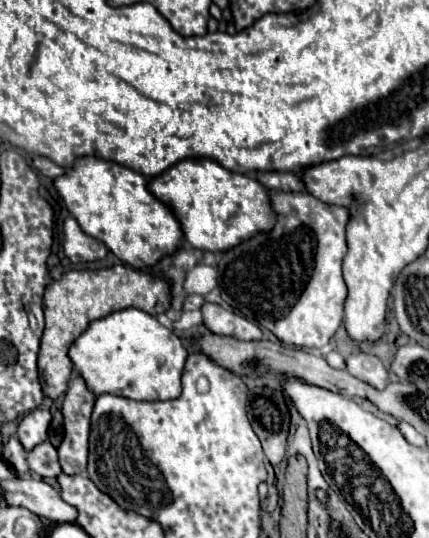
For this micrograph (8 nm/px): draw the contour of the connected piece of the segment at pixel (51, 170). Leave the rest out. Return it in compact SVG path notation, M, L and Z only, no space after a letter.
M34 156L34 158L32 158L32 166L34 166L40 174L44 174L44 176L48 176L48 178L56 178L56 176L64 174L64 168L62 168L62 166L54 164L52 160L48 160L48 158L44 158L44 156Z

